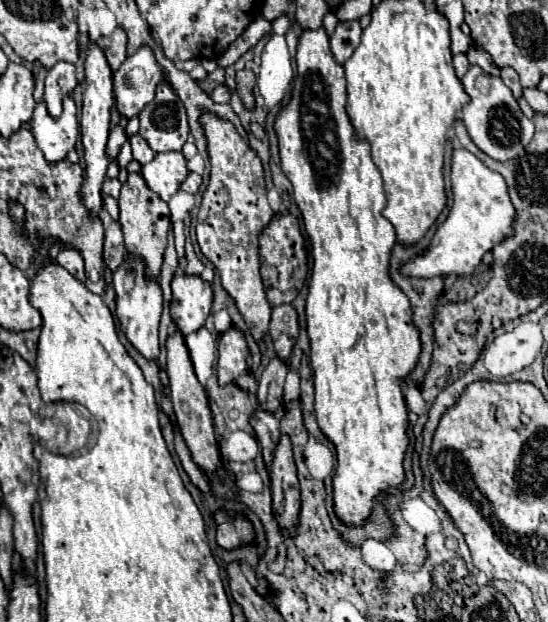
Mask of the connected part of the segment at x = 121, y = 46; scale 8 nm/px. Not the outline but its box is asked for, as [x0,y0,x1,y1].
[97,26,128,70]

